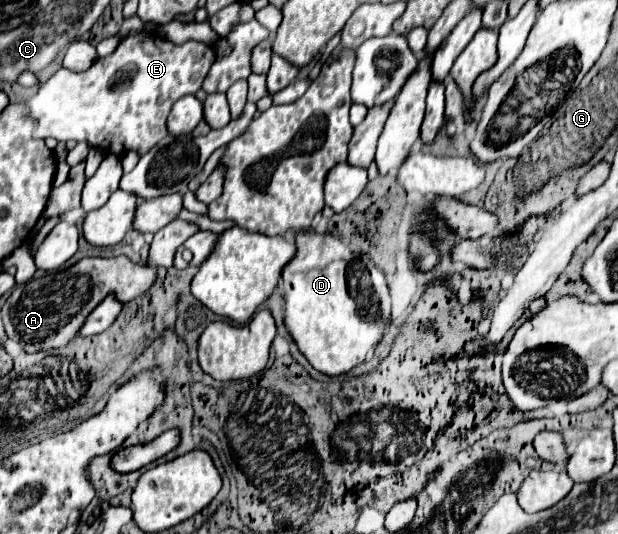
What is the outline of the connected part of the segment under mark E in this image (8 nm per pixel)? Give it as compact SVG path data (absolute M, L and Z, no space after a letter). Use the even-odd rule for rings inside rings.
M157 34L127 36L111 56L95 60L85 72L57 70L35 96L23 102L27 114L37 122L33 136L87 142L117 156L129 150L145 154L167 136L165 120L175 100L197 92L213 62L213 48L201 42L177 46Z

